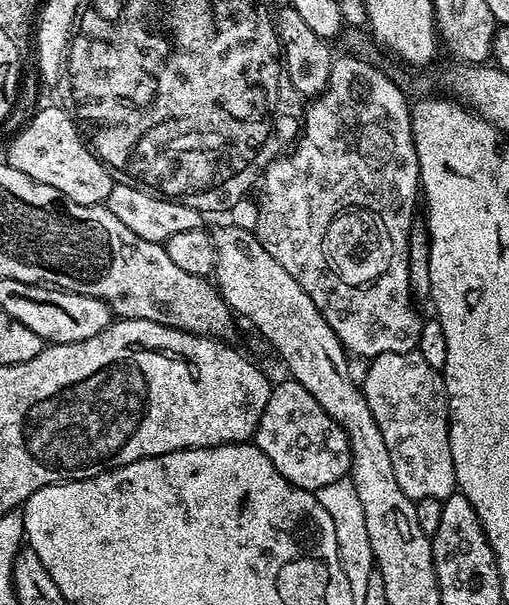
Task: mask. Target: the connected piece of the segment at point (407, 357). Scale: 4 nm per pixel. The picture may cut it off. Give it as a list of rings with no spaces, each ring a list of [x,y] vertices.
[[[415,351],[405,353],[381,353],[366,364],[367,372],[361,380],[363,396],[385,437],[385,449],[389,449],[389,461],[393,461],[393,477],[401,485],[401,493],[413,500],[448,499],[456,494],[453,453],[449,449],[451,419],[447,416],[447,390],[440,371],[433,369]]]

